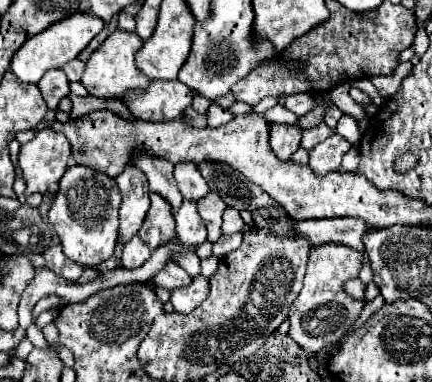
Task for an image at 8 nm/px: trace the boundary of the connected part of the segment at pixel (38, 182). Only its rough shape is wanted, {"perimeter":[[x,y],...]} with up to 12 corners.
{"perimeter":[[43,128],[19,150],[25,194],[57,192],[71,144]]}

